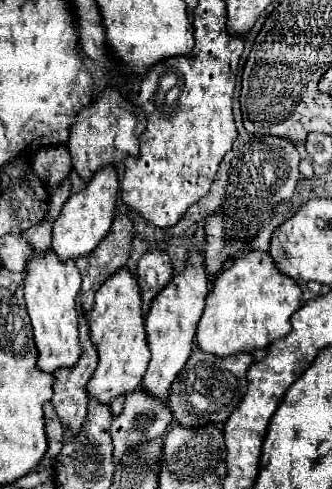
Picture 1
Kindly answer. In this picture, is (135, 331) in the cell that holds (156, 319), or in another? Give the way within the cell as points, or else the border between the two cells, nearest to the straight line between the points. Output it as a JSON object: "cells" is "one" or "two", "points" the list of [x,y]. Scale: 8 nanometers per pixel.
{"cells":"two","points":[[141,385],[151,357],[147,344],[144,317]]}

